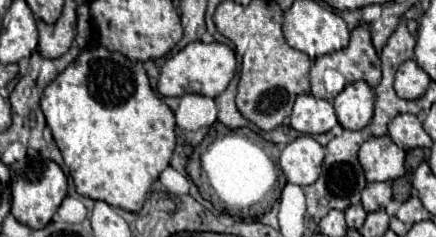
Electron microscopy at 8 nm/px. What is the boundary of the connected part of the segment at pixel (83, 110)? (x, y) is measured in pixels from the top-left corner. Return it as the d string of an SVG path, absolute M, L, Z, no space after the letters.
M96 47L92 51L88 51L88 55L84 55L86 51L82 51L76 61L72 61L72 65L68 65L42 93L42 111L46 115L46 121L48 121L48 127L52 129L52 135L54 135L54 141L58 143L60 151L62 151L62 157L64 157L64 163L66 167L70 169L70 175L74 179L74 185L76 185L76 191L80 195L86 195L86 197L92 197L92 199L102 199L102 201L108 201L108 205L112 207L120 207L124 211L130 211L130 213L138 213L144 205L144 199L146 199L146 193L150 191L152 183L158 179L158 175L170 165L170 159L172 159L172 153L174 153L174 147L176 147L176 121L174 121L174 113L172 109L152 91L150 87L150 81L148 81L148 75L144 71L144 65L140 61L128 61L122 53L116 53L116 51L108 51L108 57L104 57L102 49Z

